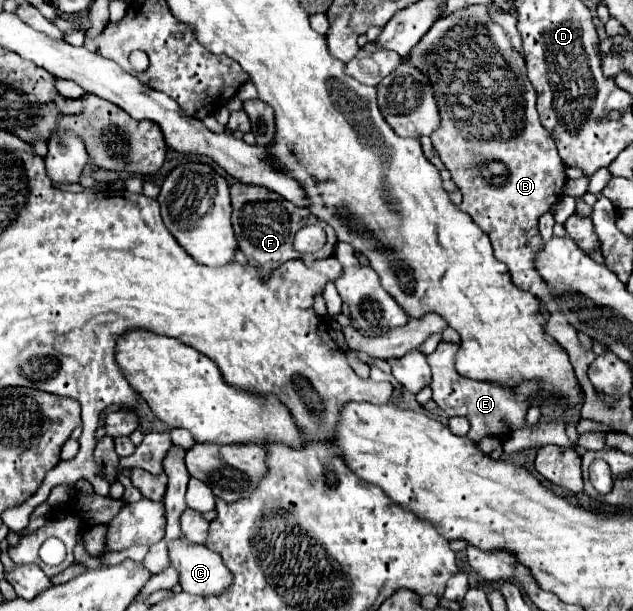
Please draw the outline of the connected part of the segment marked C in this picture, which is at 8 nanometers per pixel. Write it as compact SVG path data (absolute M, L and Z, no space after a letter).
M184 538L172 540L168 544L168 556L180 574L182 590L188 594L218 594L232 582L232 574L222 558L204 544L192 544Z

